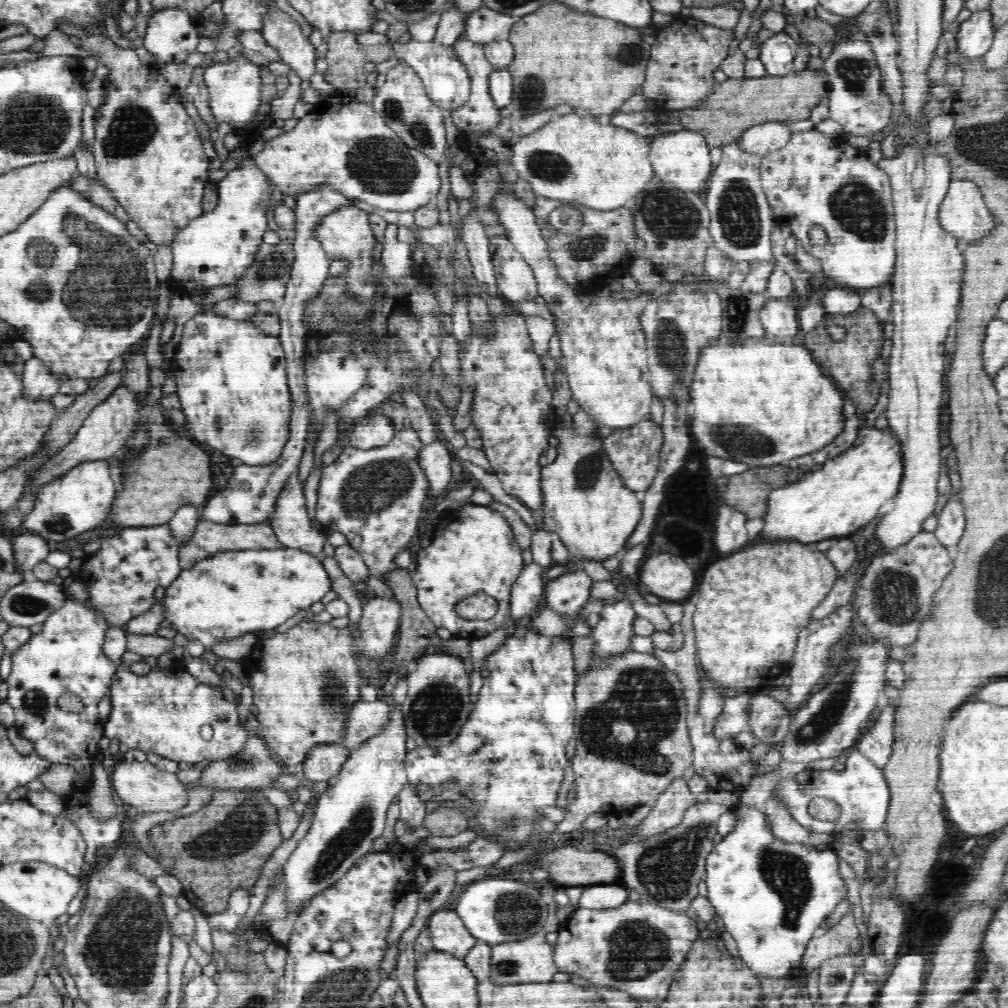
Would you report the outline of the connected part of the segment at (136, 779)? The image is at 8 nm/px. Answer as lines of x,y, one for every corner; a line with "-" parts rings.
147,760
118,764
112,771
111,781
117,801
132,806
135,812
143,811
145,815
161,811
178,811
189,802
187,785
180,782
178,775
160,770

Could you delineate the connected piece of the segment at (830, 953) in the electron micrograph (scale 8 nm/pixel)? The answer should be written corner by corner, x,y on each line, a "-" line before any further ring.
849,904
849,912
847,912
839,921
835,924
829,931
826,931
823,935
817,934
813,936
806,946
806,951
802,960
802,971
807,973
814,970
814,968
819,968
824,960
830,958
844,955
849,953
851,948
850,944
859,937
858,928
856,927
856,922
854,921
854,915
850,910
851,904

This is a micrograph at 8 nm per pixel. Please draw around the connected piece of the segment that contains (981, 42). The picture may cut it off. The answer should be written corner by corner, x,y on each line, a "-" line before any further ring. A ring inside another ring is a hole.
990,7
971,13
968,20
959,26
957,32
957,50
966,59
975,59
985,55
995,35
994,17

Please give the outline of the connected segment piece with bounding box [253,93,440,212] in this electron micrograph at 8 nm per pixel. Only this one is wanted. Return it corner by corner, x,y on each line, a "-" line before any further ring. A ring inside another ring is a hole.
338,93
331,95
319,101
318,103
313,104
313,109
301,118
296,124
295,128
292,128
290,132
283,133
278,135
273,139
268,141
268,144
265,144
261,150
258,150
254,155
253,159
256,160
256,164
259,164
259,167
263,169
264,174
271,177
274,184
278,186
278,190
286,196
295,196
303,195
304,192
307,192
312,187
330,187
334,190
341,192
344,196
349,199
358,199
374,208
382,208
386,210
393,211
410,211
414,212
416,209
419,209
421,206
428,204
430,201
435,200
435,196
438,194
438,189
440,188
440,177
438,177
438,163
430,159
430,157
424,155
423,152
420,152
419,149
410,148
400,137
391,130
386,124
383,118
375,111
375,108
371,103
364,103
355,99
354,96

